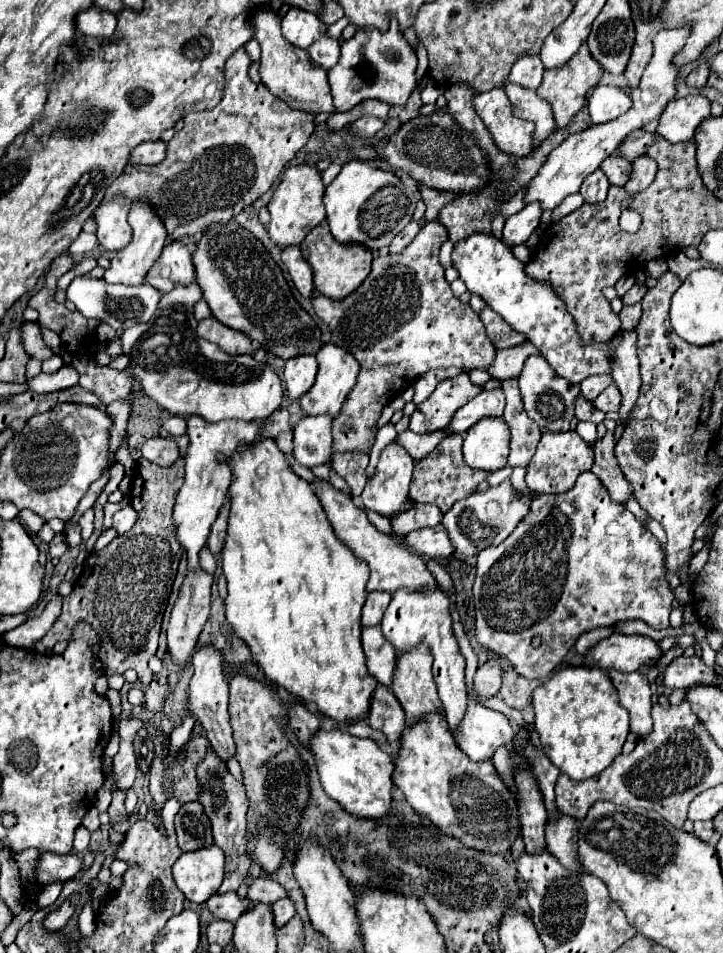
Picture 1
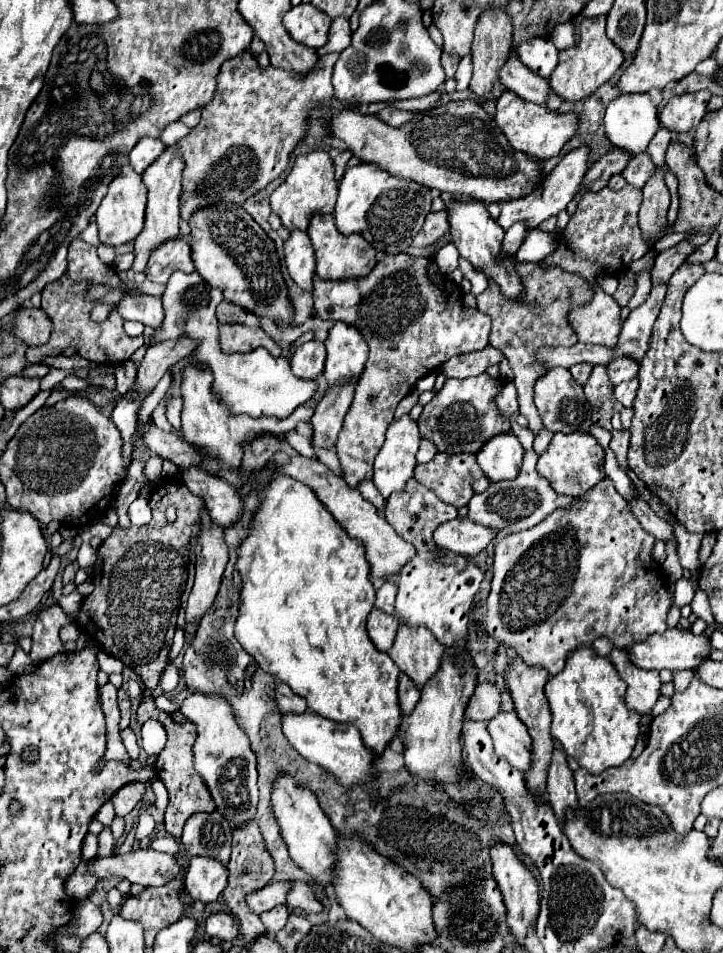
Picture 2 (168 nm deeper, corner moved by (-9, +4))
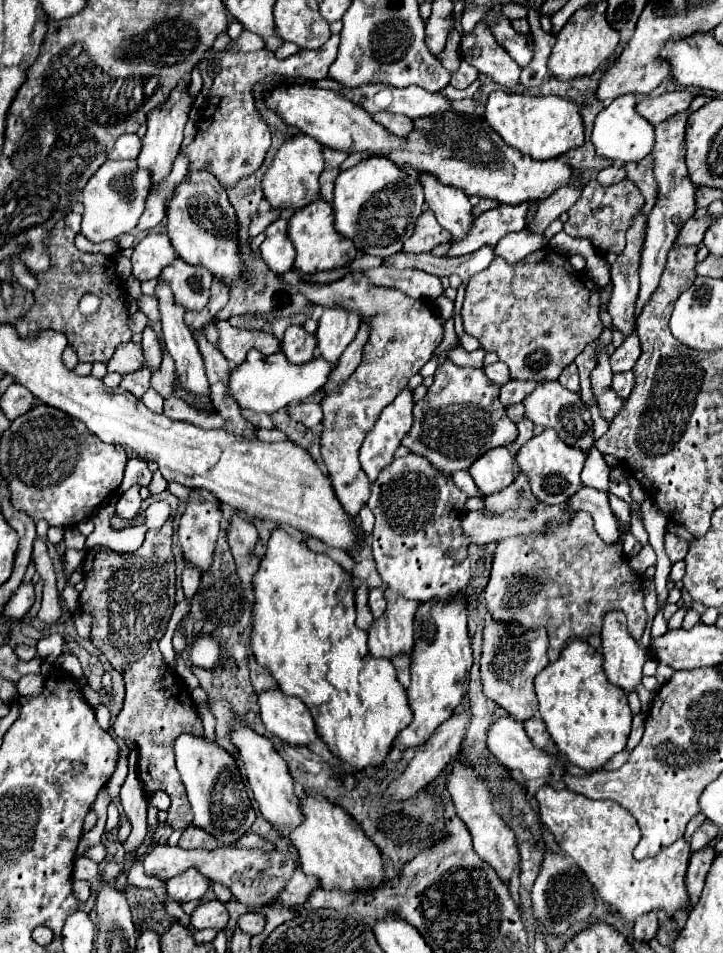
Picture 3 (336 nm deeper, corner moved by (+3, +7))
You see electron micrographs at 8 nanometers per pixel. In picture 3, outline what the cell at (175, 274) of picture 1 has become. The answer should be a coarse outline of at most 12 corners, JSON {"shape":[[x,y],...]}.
{"shape":[[167,234],[145,236],[131,256],[133,276],[151,280],[177,258]]}

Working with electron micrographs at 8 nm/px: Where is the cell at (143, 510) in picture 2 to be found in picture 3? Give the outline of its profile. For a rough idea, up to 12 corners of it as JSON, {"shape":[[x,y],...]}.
{"shape":[[131,486],[117,502],[117,514],[133,518],[141,508],[141,486]]}

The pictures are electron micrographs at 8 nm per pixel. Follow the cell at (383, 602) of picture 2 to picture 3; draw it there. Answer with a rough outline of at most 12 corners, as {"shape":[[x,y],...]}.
{"shape":[[383,588],[369,592],[369,606],[375,618],[385,614]]}

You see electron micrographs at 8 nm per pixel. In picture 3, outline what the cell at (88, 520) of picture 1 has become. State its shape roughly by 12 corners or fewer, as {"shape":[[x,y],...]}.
{"shape":[[75,526],[65,530],[64,541],[67,548],[85,546],[83,536]]}

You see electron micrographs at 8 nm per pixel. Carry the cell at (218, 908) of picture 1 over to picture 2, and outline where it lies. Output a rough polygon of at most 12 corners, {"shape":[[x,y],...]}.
{"shape":[[269,883],[249,893],[249,909],[259,915],[285,905],[287,883]]}

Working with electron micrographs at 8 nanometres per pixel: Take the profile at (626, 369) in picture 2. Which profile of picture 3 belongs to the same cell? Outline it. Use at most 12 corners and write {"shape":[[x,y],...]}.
{"shape":[[633,332],[611,356],[611,370],[627,372],[641,354]]}

